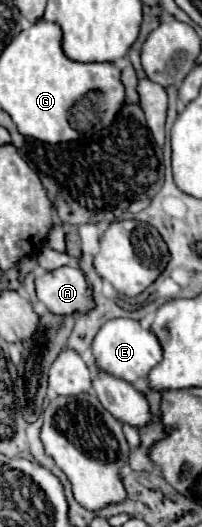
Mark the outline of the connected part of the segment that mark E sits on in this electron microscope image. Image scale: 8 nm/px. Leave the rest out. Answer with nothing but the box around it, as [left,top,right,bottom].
[92,318,162,384]

